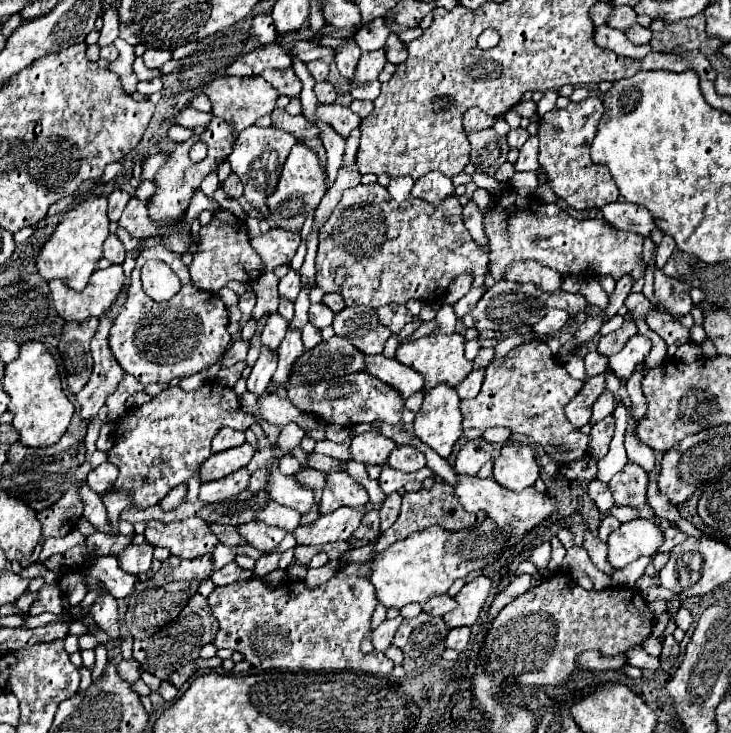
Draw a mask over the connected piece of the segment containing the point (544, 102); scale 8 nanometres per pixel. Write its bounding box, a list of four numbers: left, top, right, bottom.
[537,89,559,115]

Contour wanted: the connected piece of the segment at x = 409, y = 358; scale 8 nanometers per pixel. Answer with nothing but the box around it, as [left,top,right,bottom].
[395,333,473,389]

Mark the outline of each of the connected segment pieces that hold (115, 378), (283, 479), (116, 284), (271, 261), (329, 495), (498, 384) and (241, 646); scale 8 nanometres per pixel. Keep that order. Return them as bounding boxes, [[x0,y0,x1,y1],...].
[[75,315,125,419],[267,451,317,513],[49,265,123,323],[251,227,301,271],[319,471,369,513],[461,341,591,467],[209,563,393,677]]

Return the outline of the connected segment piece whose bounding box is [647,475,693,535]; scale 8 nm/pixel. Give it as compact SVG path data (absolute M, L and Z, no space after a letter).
M651 475L651 477L649 477L649 489L647 489L647 497L649 497L647 501L649 501L651 509L655 511L655 515L657 515L659 519L667 519L667 521L671 521L671 523L675 523L675 525L677 525L677 521L683 521L687 527L681 527L681 531L693 535L693 531L687 531L687 529L693 527L693 525L691 525L689 521L681 519L675 507L669 507L669 499L665 499L665 495L661 495L661 493L657 491L657 483L655 483L655 481L657 481L657 479Z

